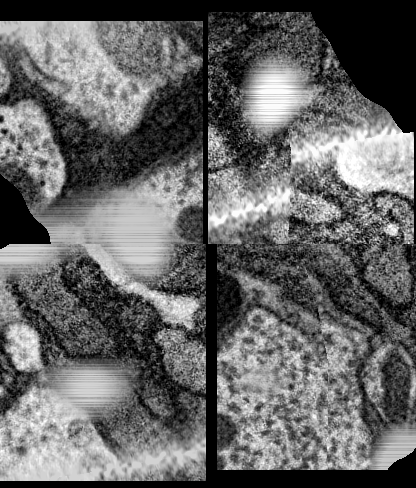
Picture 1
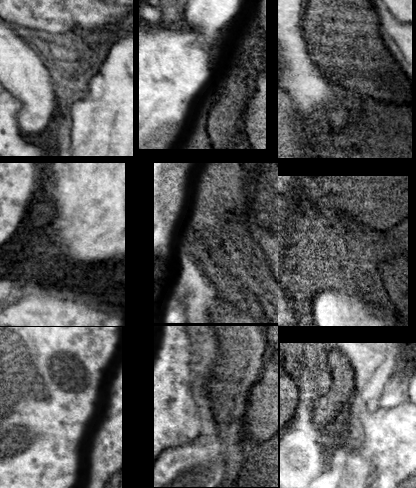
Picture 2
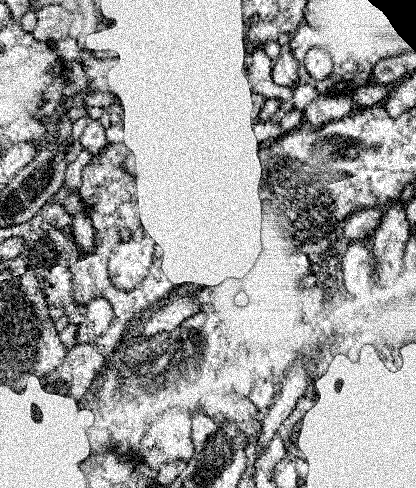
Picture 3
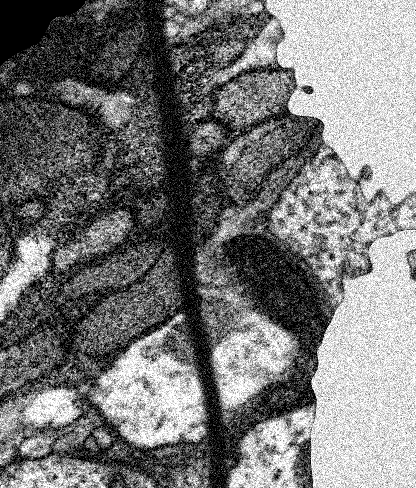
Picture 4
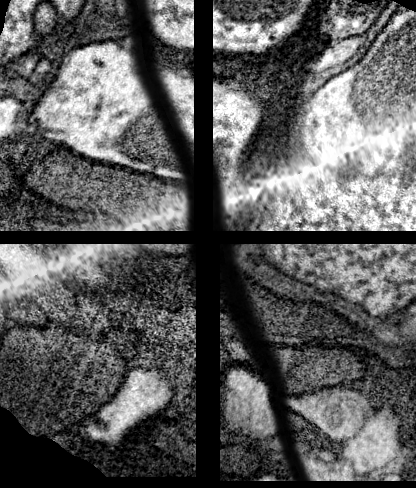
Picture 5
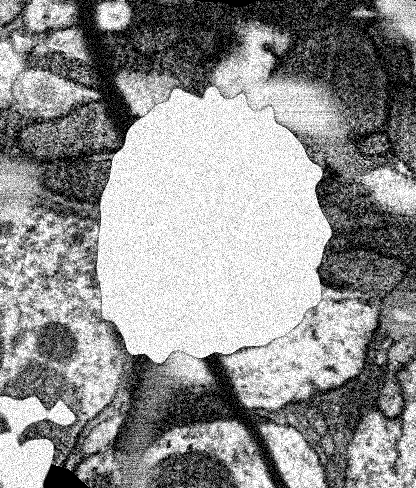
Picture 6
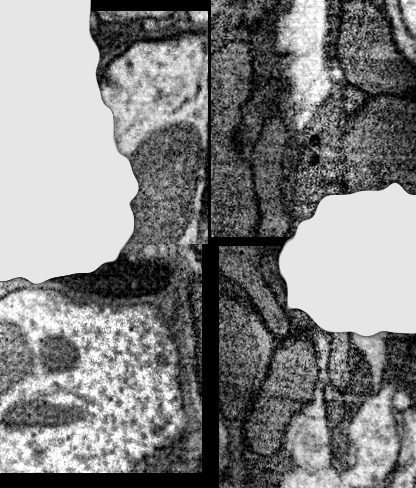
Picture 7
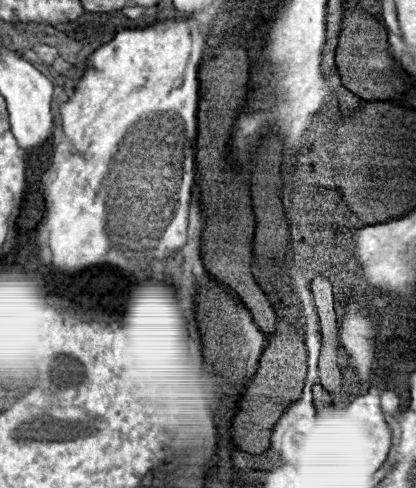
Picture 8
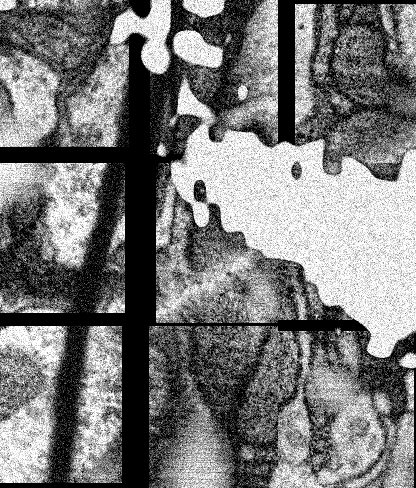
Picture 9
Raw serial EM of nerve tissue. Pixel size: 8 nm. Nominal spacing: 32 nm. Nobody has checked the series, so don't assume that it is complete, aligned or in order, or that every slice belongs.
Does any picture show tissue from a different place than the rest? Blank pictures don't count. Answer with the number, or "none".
3

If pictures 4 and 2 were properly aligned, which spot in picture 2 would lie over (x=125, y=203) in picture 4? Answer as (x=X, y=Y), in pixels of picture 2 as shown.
(x=285, y=193)

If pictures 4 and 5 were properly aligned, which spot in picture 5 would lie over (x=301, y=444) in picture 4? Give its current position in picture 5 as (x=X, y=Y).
(x=228, y=17)

